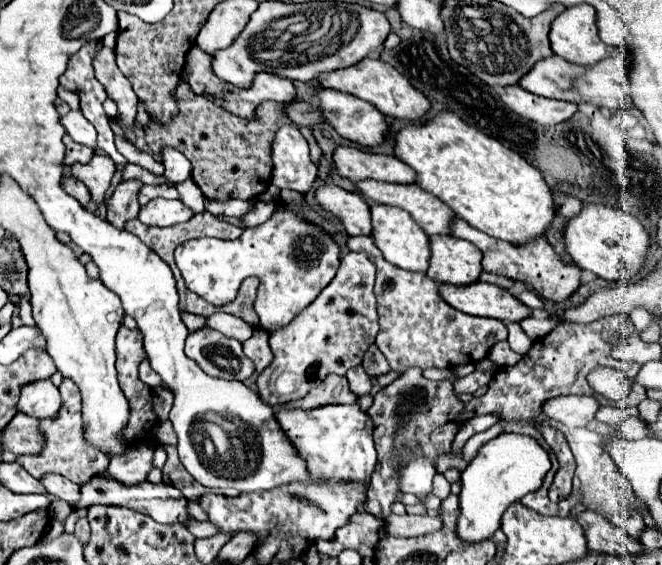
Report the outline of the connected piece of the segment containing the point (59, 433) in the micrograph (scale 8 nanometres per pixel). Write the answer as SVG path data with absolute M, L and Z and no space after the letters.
M65 380L59 386L59 392L61 392L61 398L63 398L63 406L61 406L59 416L53 418L53 420L41 420L41 430L45 432L45 438L47 438L43 454L39 454L39 456L19 456L17 462L27 472L31 472L31 476L37 478L37 480L41 480L45 474L61 474L61 476L69 478L75 484L85 484L95 474L103 472L109 466L109 456L105 456L99 448L93 448L85 440L79 388L73 382Z

